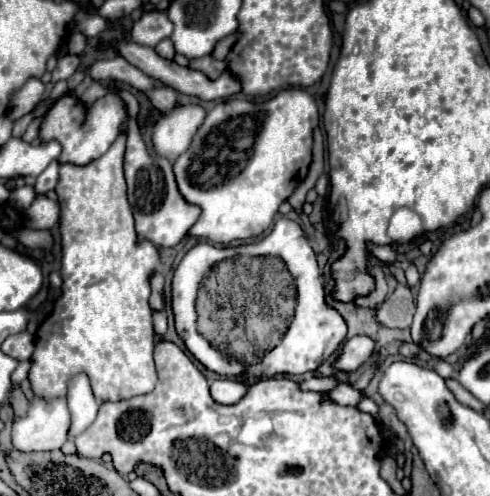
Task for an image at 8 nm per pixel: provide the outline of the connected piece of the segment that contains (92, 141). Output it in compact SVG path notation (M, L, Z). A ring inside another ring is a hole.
M110 93L104 99L96 101L94 107L86 109L80 101L76 101L70 95L64 95L56 101L56 105L44 115L42 127L40 127L40 139L42 143L48 143L50 139L58 139L62 145L60 163L90 163L90 159L98 159L98 155L104 155L108 147L114 143L114 139L120 133L120 125L128 125L128 113L124 109L124 103L120 95Z

